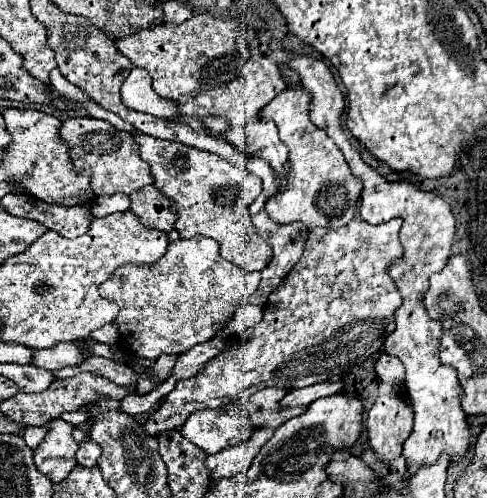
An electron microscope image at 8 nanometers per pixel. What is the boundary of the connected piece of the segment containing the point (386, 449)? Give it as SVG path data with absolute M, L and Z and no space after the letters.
M397 394L379 396L369 410L365 428L369 446L381 462L389 464L399 458L403 442L413 428L413 408L409 400L403 400Z

